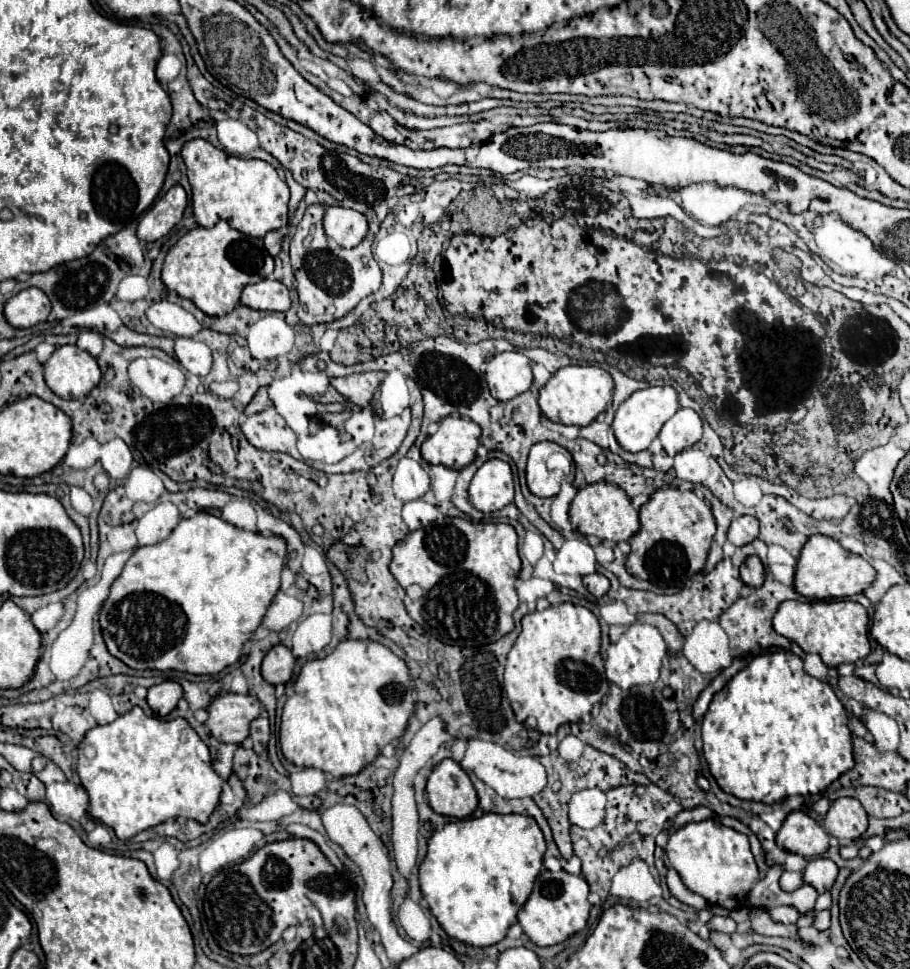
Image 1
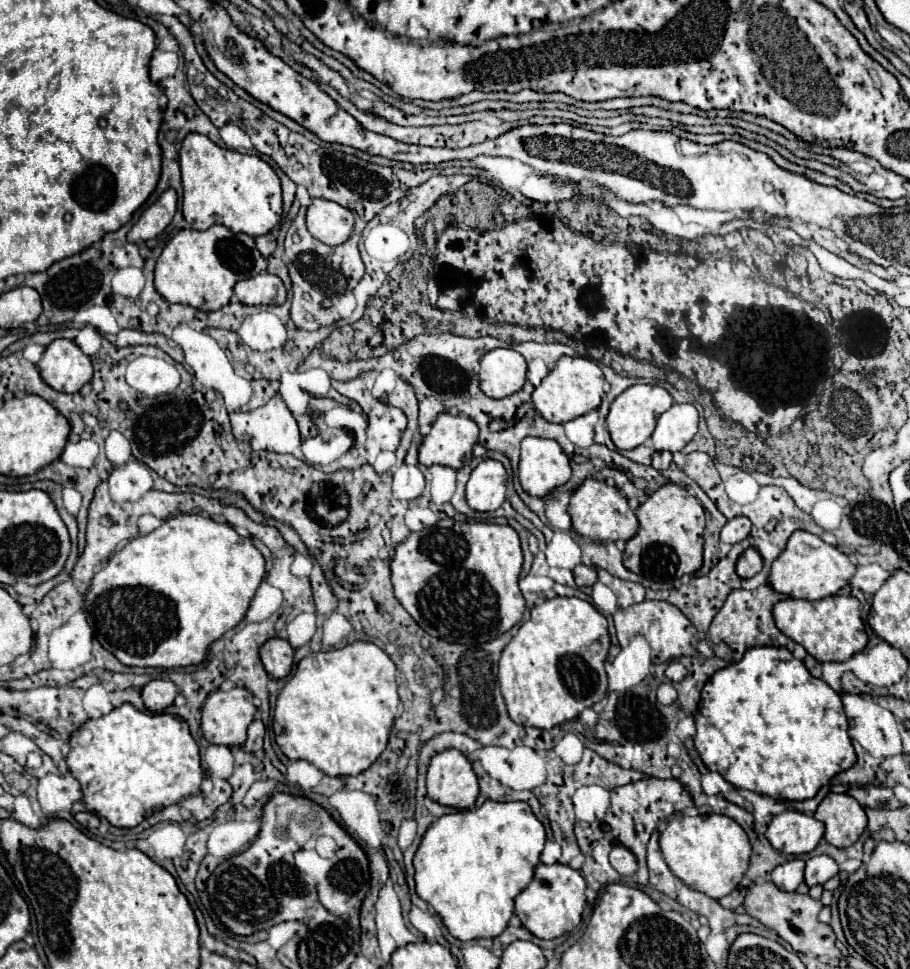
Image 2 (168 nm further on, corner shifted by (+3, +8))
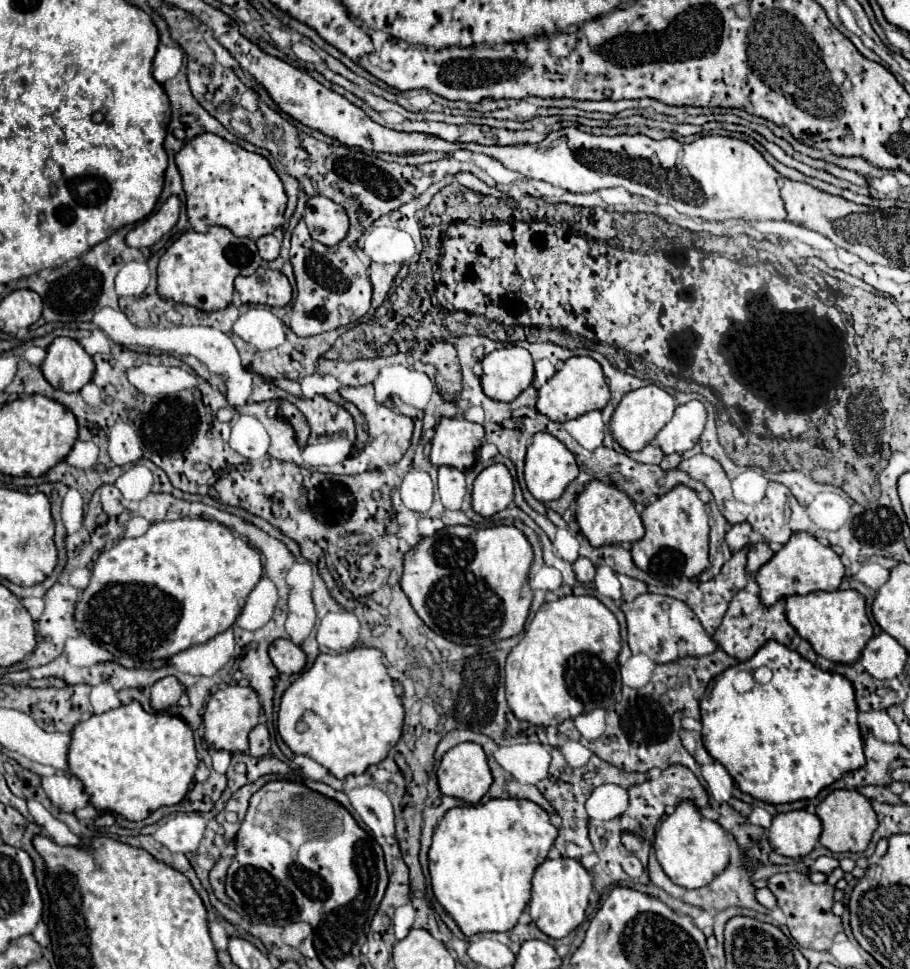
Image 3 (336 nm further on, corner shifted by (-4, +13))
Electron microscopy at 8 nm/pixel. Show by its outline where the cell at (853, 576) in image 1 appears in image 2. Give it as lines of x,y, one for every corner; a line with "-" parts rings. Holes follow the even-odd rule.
796,531
786,543
786,549
770,567
768,583
774,591
782,595
790,595
796,599
816,601
830,595
836,595
856,573
856,565
850,563
848,555
840,553
836,547
824,543
820,537
808,531

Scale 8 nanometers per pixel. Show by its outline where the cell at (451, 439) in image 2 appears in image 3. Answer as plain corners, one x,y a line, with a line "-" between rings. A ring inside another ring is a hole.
443,418
431,440
431,464
469,470
483,444
483,426
465,418

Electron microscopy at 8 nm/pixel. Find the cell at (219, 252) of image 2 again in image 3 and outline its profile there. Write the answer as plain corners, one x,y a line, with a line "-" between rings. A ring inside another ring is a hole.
211,226
205,234
189,230
189,232
183,232
161,256
161,260
159,260
159,288
157,290
159,290
161,298
173,298
175,302
183,302
183,304
195,306
199,310
207,310
207,312
221,310
231,304
231,296
235,290
233,280
239,274
241,276
253,274
261,264
263,264
263,258
259,256
257,244
251,238
239,238
229,228
223,228
223,226

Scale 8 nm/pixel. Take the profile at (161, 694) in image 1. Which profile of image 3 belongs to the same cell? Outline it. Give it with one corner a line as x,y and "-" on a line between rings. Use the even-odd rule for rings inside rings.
175,676
161,678
151,686
151,706
153,706
153,710
163,712
169,706
177,704
181,694
183,694
183,686

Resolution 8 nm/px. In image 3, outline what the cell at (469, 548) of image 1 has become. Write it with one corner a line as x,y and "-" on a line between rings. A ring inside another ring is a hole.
445,526
441,528
437,534
429,536
429,538
421,538
421,542
411,548
405,554
405,570
401,576
401,588
407,594
413,610
419,614
419,618
437,634
445,636
447,640
455,642
455,644
475,644
475,646
487,646
491,642
499,642
503,638
511,638
515,634
519,634
525,626
525,620
529,616
529,608
531,608
531,600
533,600
533,590
529,588
529,566
533,562
533,548
527,542
525,534
521,530
517,530
515,526
493,526
493,528
473,528
473,526

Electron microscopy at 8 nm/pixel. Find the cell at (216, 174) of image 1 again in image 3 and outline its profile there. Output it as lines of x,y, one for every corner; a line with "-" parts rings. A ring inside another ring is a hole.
205,132
183,144
175,156
175,164
183,176
187,194
185,208
195,232
207,232
209,226
217,224
229,228
235,236
257,240
283,226
287,204
285,188
265,156
247,152
237,144

